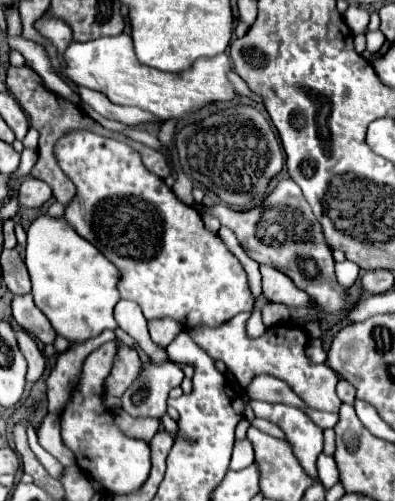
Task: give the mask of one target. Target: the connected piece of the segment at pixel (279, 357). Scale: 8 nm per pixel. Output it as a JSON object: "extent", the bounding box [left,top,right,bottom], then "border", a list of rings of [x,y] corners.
{"extent":[187,312,341,412],"border":[[[249,312],[237,314],[225,326],[219,326],[217,330],[209,330],[209,326],[197,326],[197,330],[187,330],[187,334],[193,338],[195,344],[199,344],[213,360],[223,360],[225,366],[233,372],[237,384],[241,388],[247,388],[249,382],[259,374],[271,374],[291,386],[297,396],[301,396],[311,408],[323,410],[323,412],[337,412],[341,406],[341,400],[335,392],[335,386],[339,382],[339,376],[327,366],[327,364],[313,364],[305,356],[305,348],[309,344],[309,334],[300,328],[300,332],[278,332],[280,325],[266,329],[266,332],[258,338],[249,338],[245,332],[245,324],[250,317]]]}

